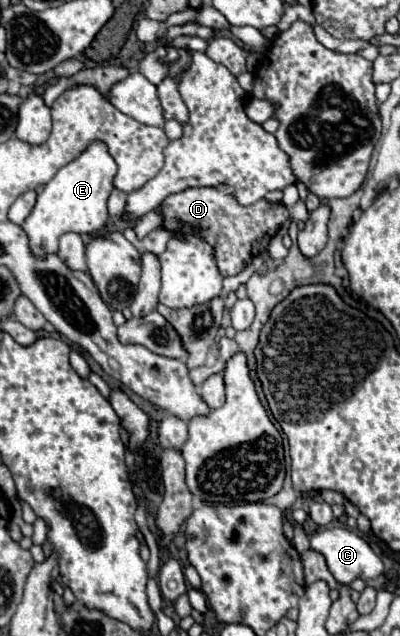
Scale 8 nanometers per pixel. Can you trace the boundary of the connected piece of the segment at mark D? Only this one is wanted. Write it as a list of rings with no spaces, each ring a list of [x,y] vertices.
[[[197,187],[169,195],[161,203],[163,227],[171,231],[187,231],[199,235],[215,251],[215,261],[223,277],[241,273],[261,251],[267,249],[279,227],[289,219],[283,203],[269,203],[265,199],[241,207],[233,197],[231,187]]]

